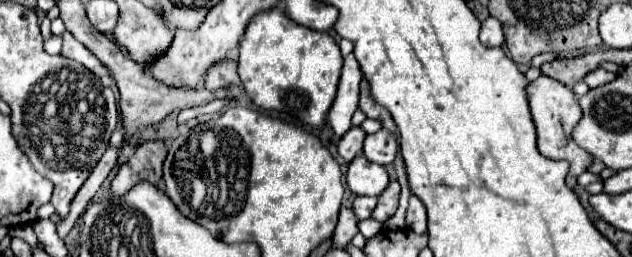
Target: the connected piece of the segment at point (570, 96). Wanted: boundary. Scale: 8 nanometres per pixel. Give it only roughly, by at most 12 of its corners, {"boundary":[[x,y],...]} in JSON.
{"boundary":[[542,75],[528,85],[538,151],[570,163],[574,187],[592,155],[572,129],[582,117],[578,97]]}

